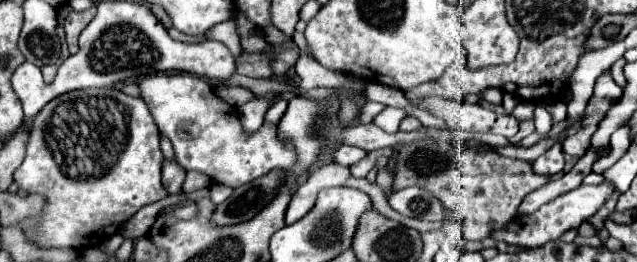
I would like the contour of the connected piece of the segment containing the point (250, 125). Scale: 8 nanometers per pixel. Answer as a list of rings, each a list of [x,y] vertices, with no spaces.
[[[252,98],[250,102],[246,102],[238,112],[240,112],[240,120],[246,132],[254,132],[262,126],[264,122],[264,114],[270,108],[272,100],[270,98]]]

